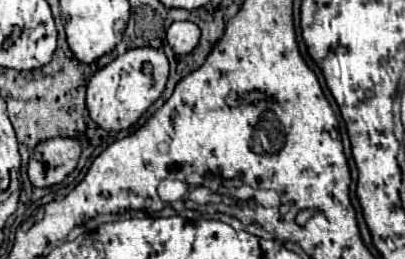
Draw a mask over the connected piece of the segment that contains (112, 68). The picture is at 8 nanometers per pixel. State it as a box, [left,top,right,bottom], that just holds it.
[87,48,169,130]

